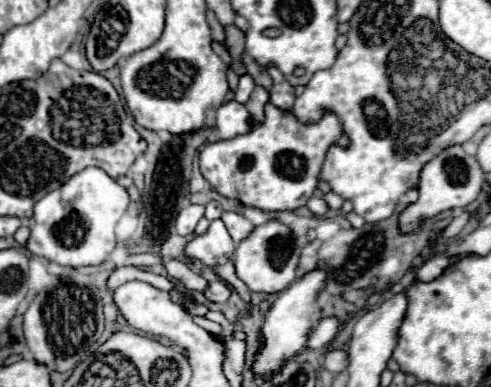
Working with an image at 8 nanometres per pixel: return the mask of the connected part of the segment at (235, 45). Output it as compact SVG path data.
M228 25L226 27L226 43L228 43L228 51L232 55L232 63L234 63L234 71L238 75L246 73L244 65L240 63L240 55L244 53L244 41L246 41L246 33L242 29L238 29L236 25Z

